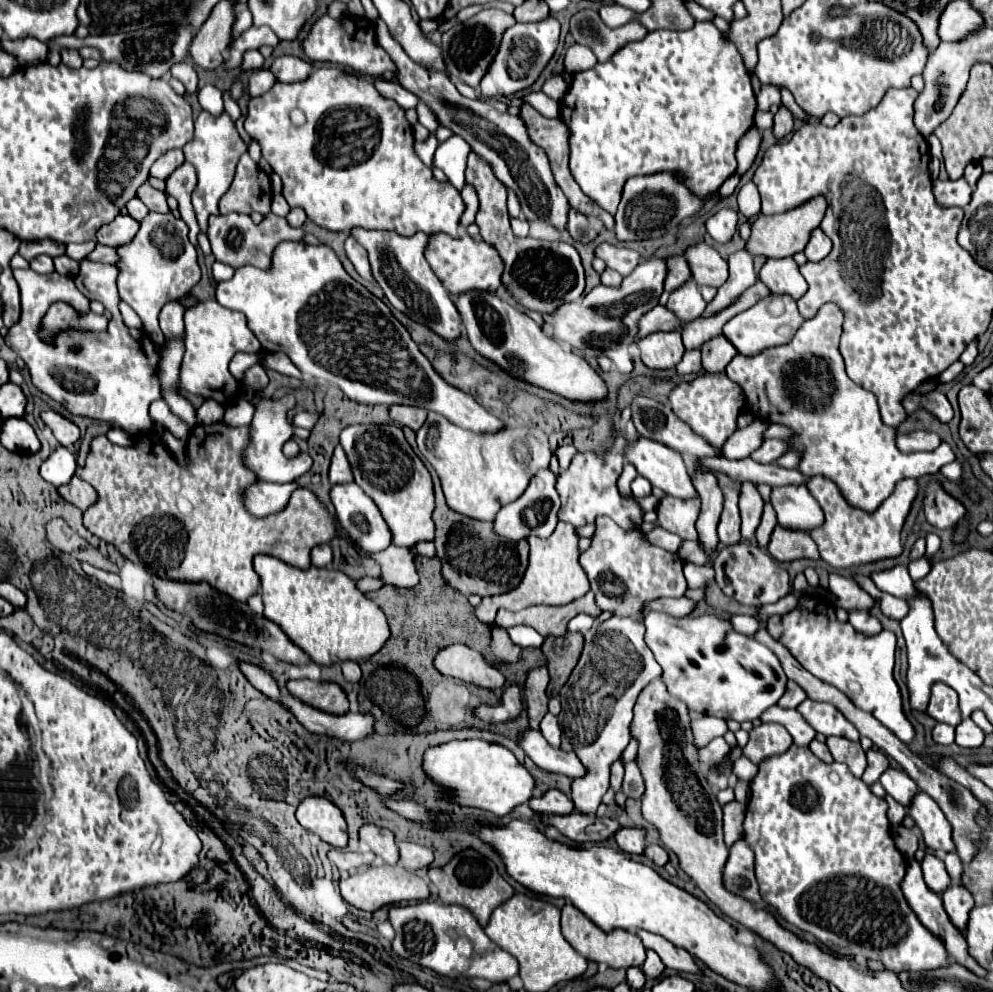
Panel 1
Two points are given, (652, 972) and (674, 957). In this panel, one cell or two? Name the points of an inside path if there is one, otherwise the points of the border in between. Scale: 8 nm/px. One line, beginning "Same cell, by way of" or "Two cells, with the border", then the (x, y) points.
Two cells, with the border (646, 949), (655, 951), (659, 955), (659, 958), (661, 958), (661, 962), (663, 962), (666, 968)

